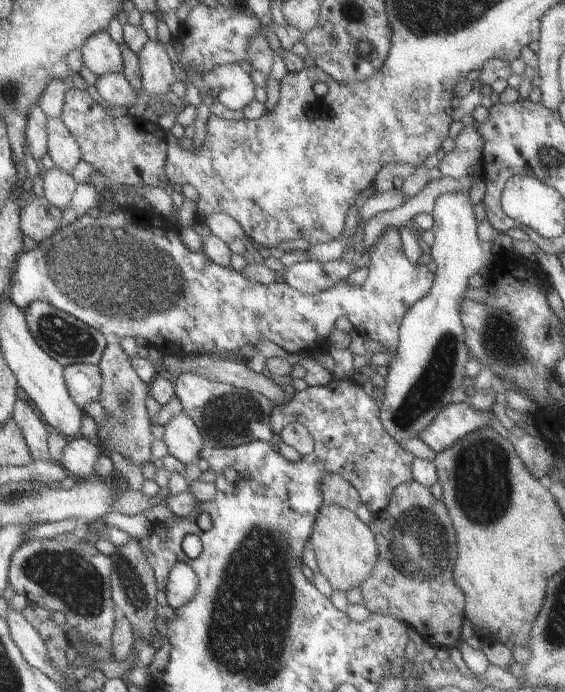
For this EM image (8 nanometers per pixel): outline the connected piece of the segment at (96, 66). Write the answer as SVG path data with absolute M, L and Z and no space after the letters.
M105 30L88 36L81 45L80 53L82 65L95 76L122 70L121 46Z

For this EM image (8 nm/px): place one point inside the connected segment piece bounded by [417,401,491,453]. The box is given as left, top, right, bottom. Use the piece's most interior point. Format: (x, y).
(456, 420)

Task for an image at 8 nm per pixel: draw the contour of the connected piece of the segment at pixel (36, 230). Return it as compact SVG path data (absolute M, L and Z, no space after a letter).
M44 197L29 199L19 213L21 232L38 245L59 229L61 214L61 209L51 206Z

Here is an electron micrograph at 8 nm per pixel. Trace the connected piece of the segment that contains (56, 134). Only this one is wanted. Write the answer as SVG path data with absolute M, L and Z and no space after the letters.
M59 117L45 120L45 152L55 168L69 175L73 172L75 164L81 160L77 143Z

